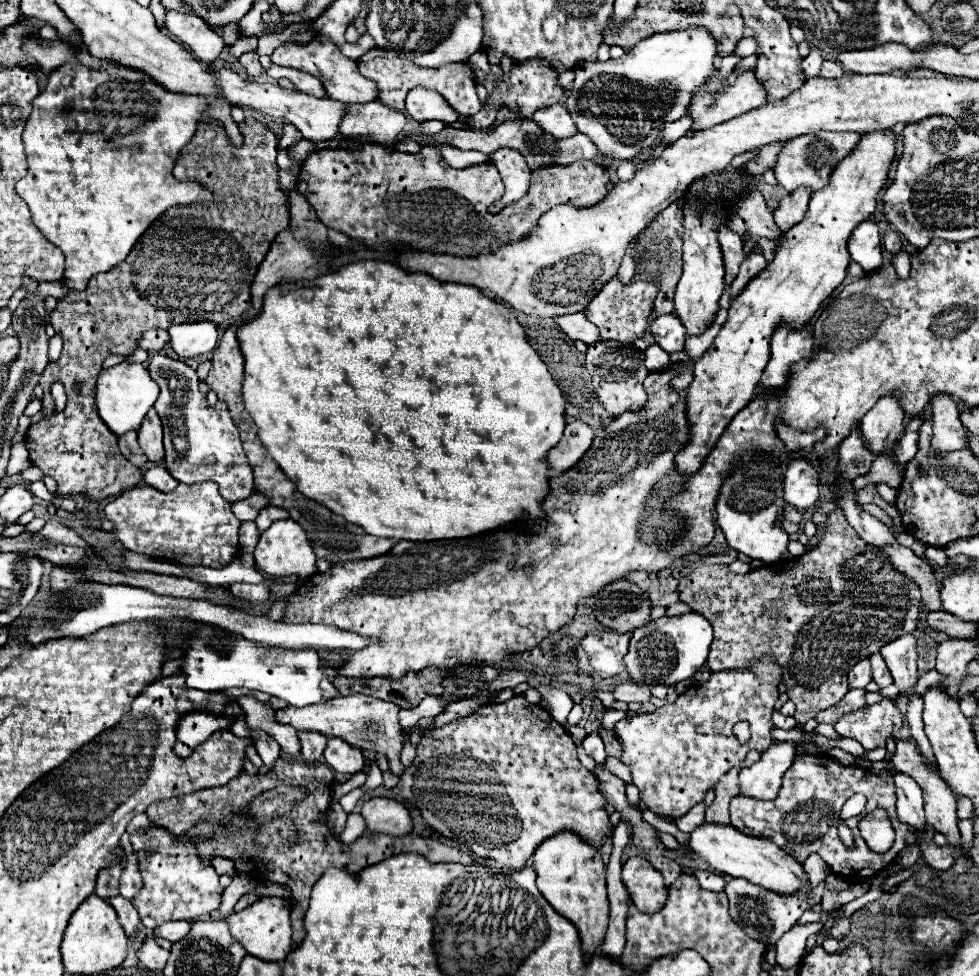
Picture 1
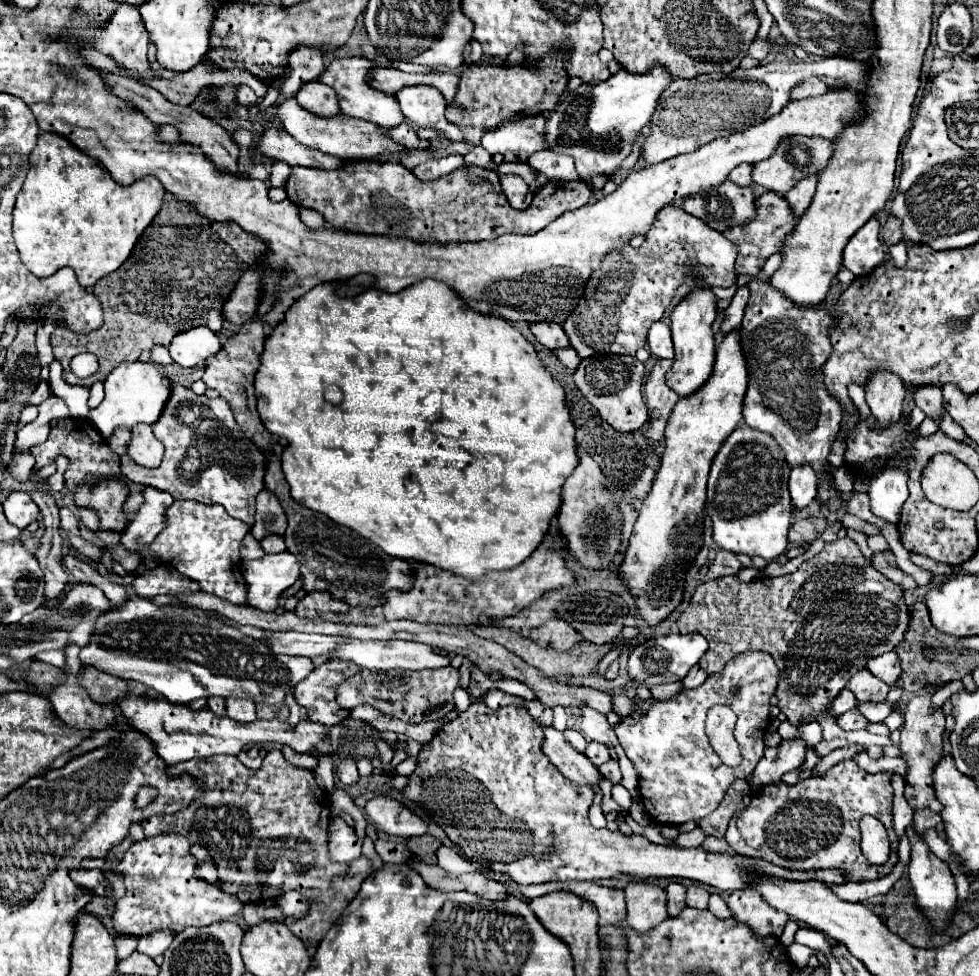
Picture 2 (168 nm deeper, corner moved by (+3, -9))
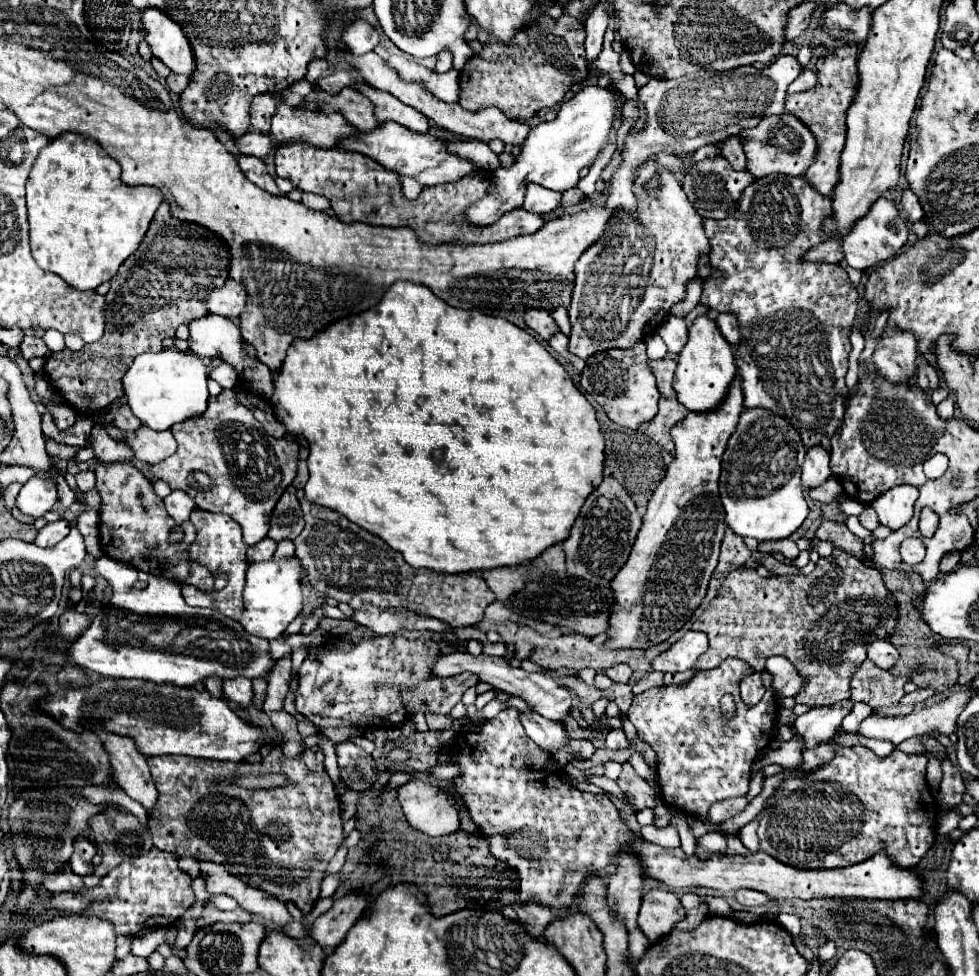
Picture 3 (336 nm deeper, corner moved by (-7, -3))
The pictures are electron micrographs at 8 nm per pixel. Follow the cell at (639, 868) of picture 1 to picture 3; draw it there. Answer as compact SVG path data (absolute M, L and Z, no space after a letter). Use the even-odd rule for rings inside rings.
M650 891L642 899L642 907L638 913L638 927L648 937L650 943L666 937L674 923L686 917L680 899L674 893L666 891Z

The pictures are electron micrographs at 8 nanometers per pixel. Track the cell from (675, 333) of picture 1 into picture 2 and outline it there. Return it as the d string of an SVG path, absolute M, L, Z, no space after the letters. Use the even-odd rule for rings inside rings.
M658 321L652 325L652 329L648 331L648 347L660 359L672 359L674 357L670 327L666 323Z

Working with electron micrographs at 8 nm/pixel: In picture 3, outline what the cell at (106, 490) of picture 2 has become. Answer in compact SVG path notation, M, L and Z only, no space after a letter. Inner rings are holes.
M130 461L122 463L100 463L96 467L96 489L102 497L100 507L100 547L104 555L128 563L134 569L146 571L156 577L172 579L178 585L192 585L198 591L212 591L214 577L212 573L188 557L190 543L196 537L196 527L186 521L182 523L184 541L178 545L168 543L170 529L174 527L174 519L164 509L162 499L154 493L152 481L144 477Z

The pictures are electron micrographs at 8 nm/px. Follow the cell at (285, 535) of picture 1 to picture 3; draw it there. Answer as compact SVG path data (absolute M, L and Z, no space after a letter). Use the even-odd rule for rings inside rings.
M270 559L252 563L248 567L246 587L244 587L244 611L240 623L242 627L246 627L246 631L250 631L250 635L258 635L268 641L276 639L300 615L302 611L300 573L302 565L298 563L298 559L282 559L282 561Z

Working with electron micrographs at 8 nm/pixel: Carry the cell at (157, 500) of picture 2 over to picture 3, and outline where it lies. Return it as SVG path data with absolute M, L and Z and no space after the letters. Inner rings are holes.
M172 491L166 499L164 499L166 511L170 511L170 517L180 525L184 521L190 519L190 513L196 509L194 499L190 499L184 491Z

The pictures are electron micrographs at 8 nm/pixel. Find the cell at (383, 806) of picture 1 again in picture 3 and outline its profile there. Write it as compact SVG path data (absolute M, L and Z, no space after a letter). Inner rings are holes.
M410 781L398 787L398 801L408 823L430 837L450 835L460 829L460 815L452 795L434 783Z

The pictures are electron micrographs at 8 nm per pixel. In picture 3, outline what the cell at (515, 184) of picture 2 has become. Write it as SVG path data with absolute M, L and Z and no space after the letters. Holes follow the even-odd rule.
M530 183L526 187L526 199L524 199L524 209L536 215L548 215L560 207L560 193L544 189L540 185Z

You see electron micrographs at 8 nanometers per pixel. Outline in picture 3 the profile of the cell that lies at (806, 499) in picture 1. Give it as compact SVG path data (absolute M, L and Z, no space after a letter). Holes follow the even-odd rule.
M818 445L808 449L806 459L802 463L802 485L806 489L822 485L830 477L830 453Z

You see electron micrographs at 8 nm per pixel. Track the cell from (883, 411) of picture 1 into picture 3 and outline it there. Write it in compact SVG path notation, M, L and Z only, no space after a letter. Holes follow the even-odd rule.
M886 327L878 339L872 361L880 375L892 383L908 383L916 373L918 349L910 331Z

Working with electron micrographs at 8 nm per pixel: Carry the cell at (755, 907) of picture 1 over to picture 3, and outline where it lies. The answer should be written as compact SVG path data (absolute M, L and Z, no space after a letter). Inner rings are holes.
M742 889L736 891L736 901L744 907L760 907L760 905L768 905L770 899L768 895L760 893L760 891L752 891L752 889Z

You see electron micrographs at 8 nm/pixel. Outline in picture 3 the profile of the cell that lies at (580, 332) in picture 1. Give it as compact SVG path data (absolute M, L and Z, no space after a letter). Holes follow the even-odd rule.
M532 309L532 311L526 311L524 313L524 323L528 329L532 329L536 335L540 335L544 341L550 339L550 335L554 335L556 331L560 331L554 323L554 319L546 313L546 311L538 311L538 309Z

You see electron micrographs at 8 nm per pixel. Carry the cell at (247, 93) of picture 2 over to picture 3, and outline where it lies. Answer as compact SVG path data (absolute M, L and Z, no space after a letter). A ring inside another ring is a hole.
M256 95L252 101L252 107L250 107L250 125L258 133L268 133L274 111L276 111L276 103L274 103L272 95L260 95L260 97Z

